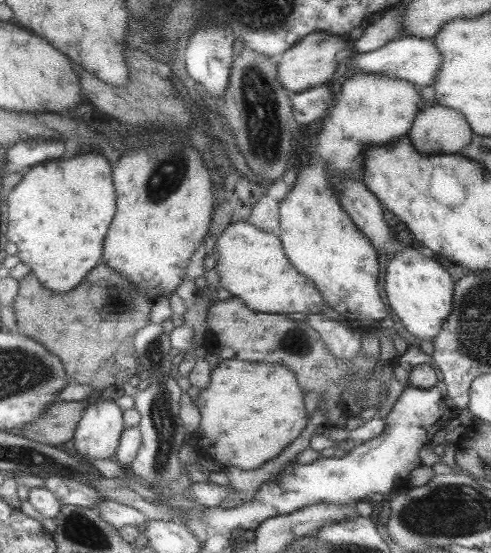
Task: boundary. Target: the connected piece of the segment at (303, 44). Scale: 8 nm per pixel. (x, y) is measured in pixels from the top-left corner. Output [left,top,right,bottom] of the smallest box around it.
[276,32,353,92]

